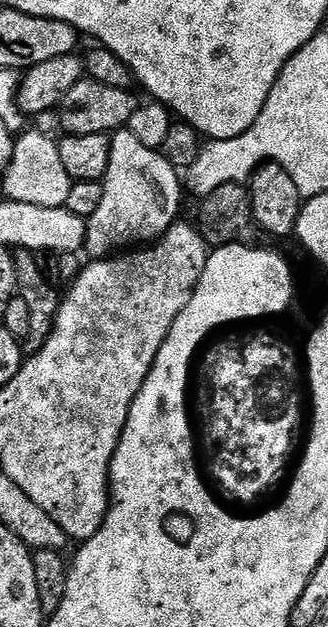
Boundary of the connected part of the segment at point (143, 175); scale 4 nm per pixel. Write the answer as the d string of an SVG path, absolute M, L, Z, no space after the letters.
M127 127L116 130L111 134L111 138L110 167L103 179L102 204L99 205L98 211L94 211L92 217L87 218L88 238L84 244L87 252L96 253L92 255L100 259L107 258L113 251L140 247L163 237L169 227L177 224L179 217L176 216L180 213L180 193L182 194L181 174L164 158L161 150L143 145Z

